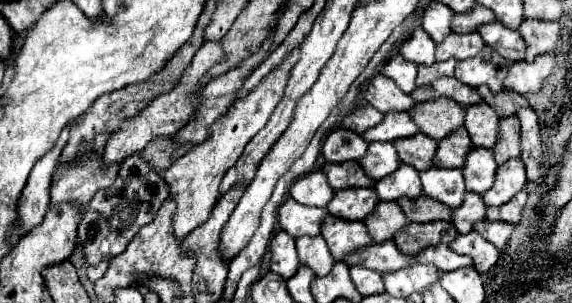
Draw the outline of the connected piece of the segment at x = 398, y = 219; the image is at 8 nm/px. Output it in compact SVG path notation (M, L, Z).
M379 201L375 213L365 219L365 227L377 243L391 239L403 225L407 225L407 219L395 201Z

